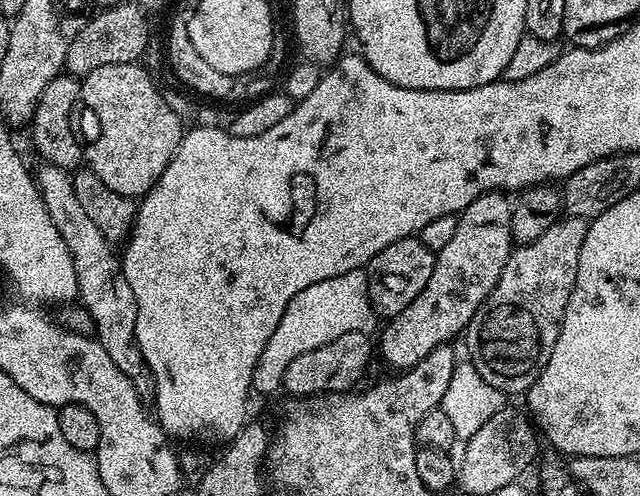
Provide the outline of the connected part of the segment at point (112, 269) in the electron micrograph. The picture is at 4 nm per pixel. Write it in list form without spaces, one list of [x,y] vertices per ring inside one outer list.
[[[46,162],[35,168],[36,188],[40,191],[42,201],[50,213],[50,221],[54,221],[54,229],[62,233],[62,241],[66,241],[66,249],[70,249],[70,257],[74,261],[74,273],[78,277],[78,299],[90,313],[94,337],[106,349],[110,361],[126,373],[130,385],[141,397],[141,400],[152,401],[156,398],[156,382],[152,380],[150,369],[142,357],[142,349],[136,344],[136,318],[138,305],[134,297],[134,289],[130,281],[126,281],[121,256],[117,248],[106,237],[94,221],[78,205],[78,197],[74,197],[72,175],[63,167],[55,167]]]

